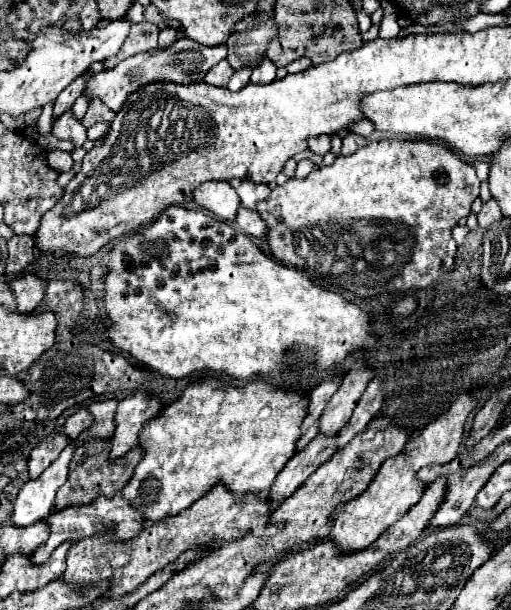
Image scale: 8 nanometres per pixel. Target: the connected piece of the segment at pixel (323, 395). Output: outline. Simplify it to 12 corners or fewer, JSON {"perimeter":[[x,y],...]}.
{"perimeter":[[342,377],[324,379],[310,395],[302,431],[318,421]]}

